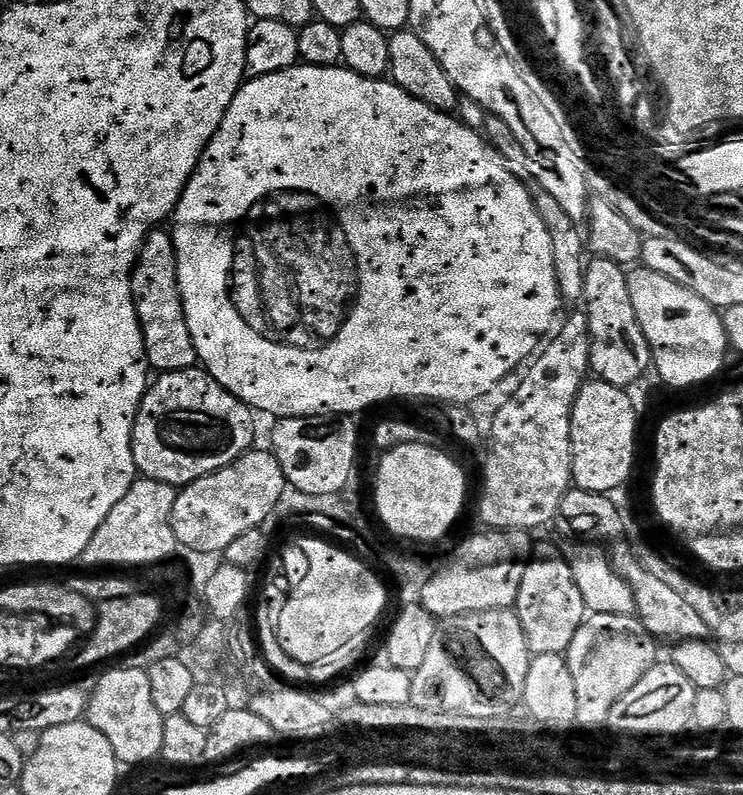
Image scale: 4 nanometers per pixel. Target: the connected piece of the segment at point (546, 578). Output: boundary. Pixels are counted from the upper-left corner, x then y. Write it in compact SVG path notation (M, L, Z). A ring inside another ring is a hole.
M563 555L539 556L529 560L526 574L522 574L522 586L518 586L518 598L514 611L521 620L529 652L533 656L545 656L546 654L558 656L567 653L570 642L574 642L574 634L578 634L578 626L582 626L586 609L582 602L582 594L574 582L574 574L570 571L568 561Z

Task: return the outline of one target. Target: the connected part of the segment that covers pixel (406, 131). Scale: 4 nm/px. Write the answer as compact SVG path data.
M303 62L278 74L245 79L234 102L230 102L230 110L226 110L226 118L222 118L222 126L218 126L214 138L206 146L175 212L170 217L170 231L178 262L178 290L182 298L182 310L186 314L186 326L190 326L190 338L194 338L197 361L227 392L237 396L249 408L257 413L265 412L268 416L285 420L303 416L355 417L356 412L364 412L375 404L386 403L387 400L441 400L444 406L474 405L475 400L490 395L519 364L527 365L537 355L541 347L540 339L544 335L547 337L557 327L556 315L560 312L560 304L562 305L558 278L554 270L554 242L550 242L550 230L542 214L538 214L536 209L533 189L528 189L524 183L521 177L511 172L502 154L495 152L477 129L464 125L455 115L426 106L426 102L414 98L409 92L392 83L391 79L375 80L362 74L354 74L343 66L319 68Z

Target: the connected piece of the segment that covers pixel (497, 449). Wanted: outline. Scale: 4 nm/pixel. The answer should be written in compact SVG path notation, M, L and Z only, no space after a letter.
M577 310L562 328L563 324L551 337L552 345L548 349L545 347L527 365L524 381L497 410L492 420L492 445L488 448L488 461L484 464L484 497L480 500L480 516L488 523L489 529L528 532L532 528L544 528L547 524L549 527L562 506L562 498L573 487L570 422L580 387L590 376L588 313Z

